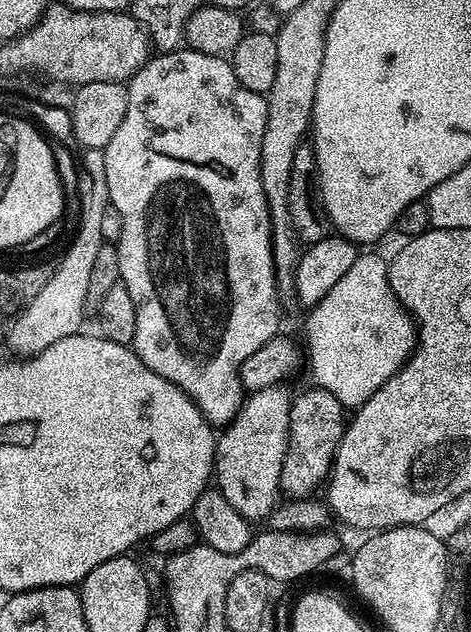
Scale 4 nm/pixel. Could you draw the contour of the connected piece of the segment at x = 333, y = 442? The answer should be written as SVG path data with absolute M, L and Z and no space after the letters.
M309 386L301 396L292 401L290 426L288 427L288 449L282 462L280 491L288 498L308 498L316 487L323 485L332 470L332 459L346 427L346 409L330 390Z

